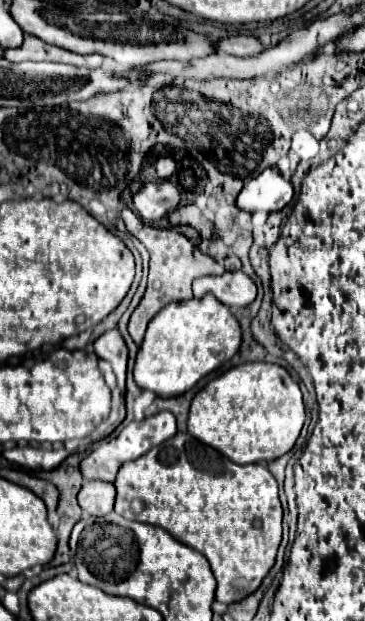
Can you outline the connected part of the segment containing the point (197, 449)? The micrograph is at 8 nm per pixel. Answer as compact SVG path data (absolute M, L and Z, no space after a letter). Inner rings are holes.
M177 433L159 447L153 447L147 455L123 463L114 486L115 513L131 521L161 527L183 545L189 545L207 557L211 571L217 579L217 601L221 603L237 603L247 595L255 593L275 563L277 547L281 543L283 507L279 501L277 481L263 465L237 465L213 447L193 439L189 433ZM133 495L145 501L145 511L139 515L133 515L129 511L129 501L133 499Z

